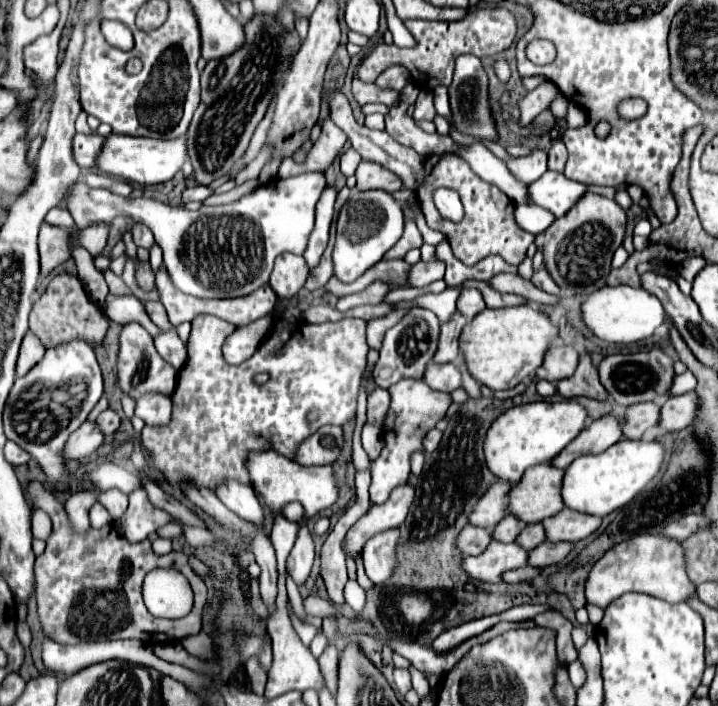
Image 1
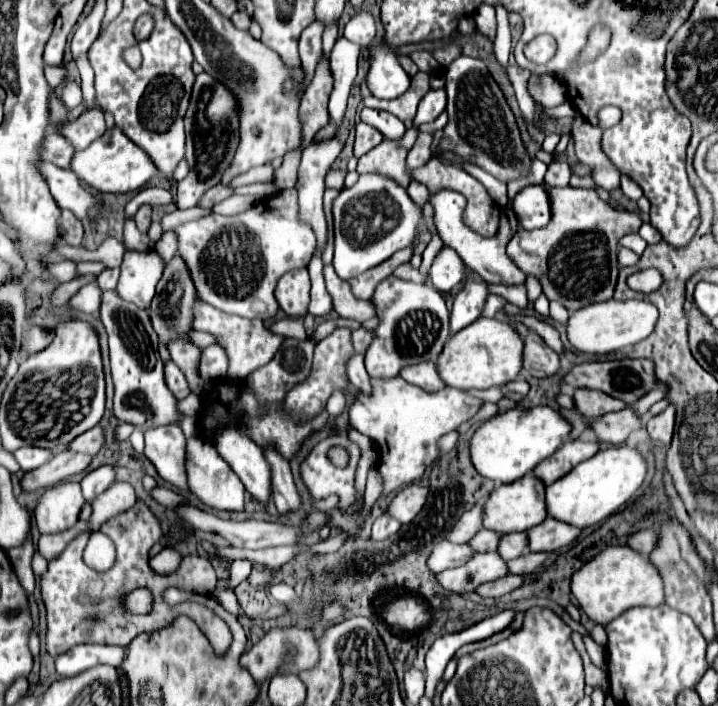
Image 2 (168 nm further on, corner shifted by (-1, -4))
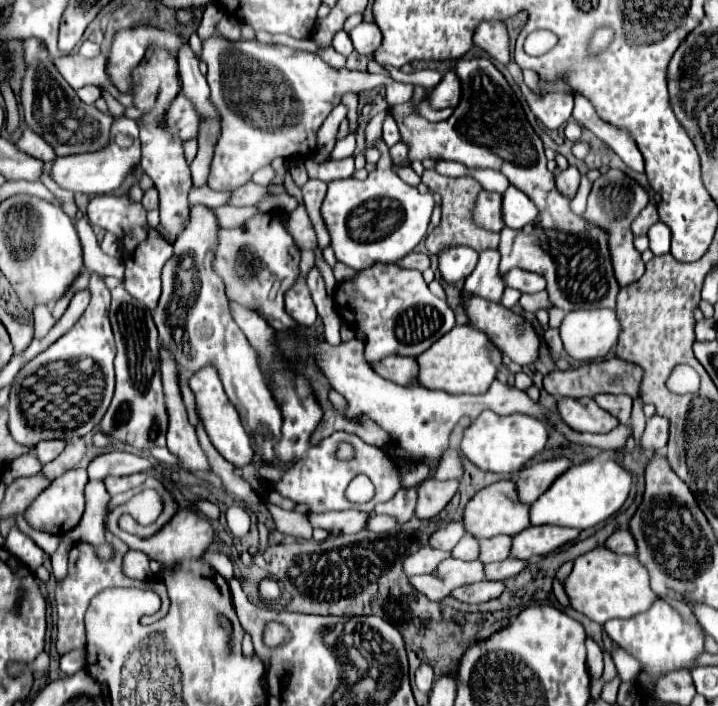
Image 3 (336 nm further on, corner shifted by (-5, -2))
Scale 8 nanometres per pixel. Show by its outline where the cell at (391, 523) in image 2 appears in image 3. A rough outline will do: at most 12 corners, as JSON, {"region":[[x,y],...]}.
{"region":[[416,487],[400,489],[374,513],[402,525],[414,515]]}

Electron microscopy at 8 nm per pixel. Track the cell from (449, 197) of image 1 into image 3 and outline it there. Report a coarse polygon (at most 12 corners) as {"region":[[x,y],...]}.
{"region":[[510,269],[504,273],[506,287],[522,293],[544,291],[542,275]]}

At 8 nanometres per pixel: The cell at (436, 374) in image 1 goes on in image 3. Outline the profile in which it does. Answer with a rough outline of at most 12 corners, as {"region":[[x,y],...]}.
{"region":[[386,357],[372,365],[398,385],[416,385],[420,367],[412,357]]}

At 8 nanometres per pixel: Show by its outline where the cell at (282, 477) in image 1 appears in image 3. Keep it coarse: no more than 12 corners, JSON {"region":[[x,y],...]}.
{"region":[[214,365],[190,387],[198,415],[218,453],[234,467],[254,449]]}

